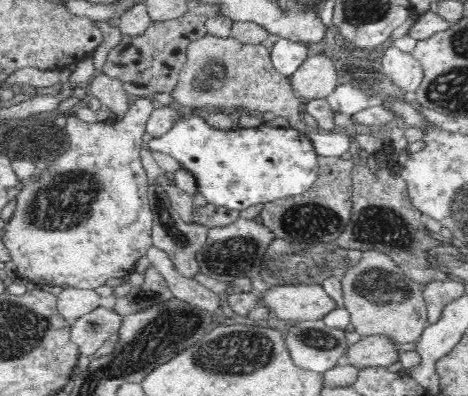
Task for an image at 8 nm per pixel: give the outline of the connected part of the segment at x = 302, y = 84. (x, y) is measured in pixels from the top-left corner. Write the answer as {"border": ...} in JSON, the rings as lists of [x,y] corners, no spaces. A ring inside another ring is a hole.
{"border":[[[309,53],[289,77],[292,89],[304,102],[324,99],[334,92],[340,74],[333,60],[331,56]]]}

